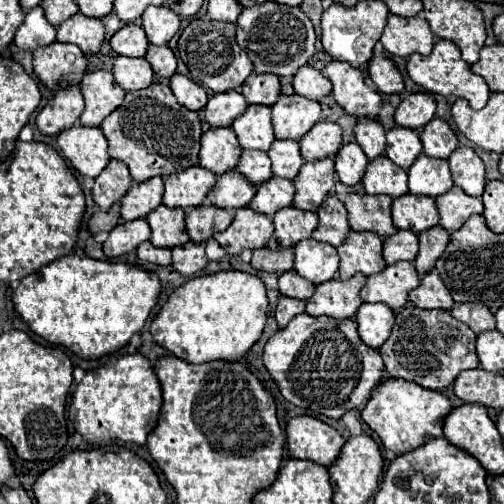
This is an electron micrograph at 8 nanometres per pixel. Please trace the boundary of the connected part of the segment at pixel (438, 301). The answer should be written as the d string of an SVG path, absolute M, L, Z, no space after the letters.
M428 272L422 278L422 284L410 292L410 302L414 302L418 308L424 310L432 310L432 308L450 310L454 306L448 288L440 280L440 276L436 276L436 272Z

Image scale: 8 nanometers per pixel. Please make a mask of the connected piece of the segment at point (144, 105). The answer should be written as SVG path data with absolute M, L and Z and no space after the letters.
M156 82L146 90L136 90L136 92L128 92L122 106L116 108L104 122L102 122L102 132L108 138L108 152L112 158L122 160L132 174L134 182L146 182L154 176L168 176L168 174L176 174L182 172L186 168L192 168L198 164L198 152L200 152L200 136L202 136L202 126L200 126L200 118L196 112L182 108L170 86Z

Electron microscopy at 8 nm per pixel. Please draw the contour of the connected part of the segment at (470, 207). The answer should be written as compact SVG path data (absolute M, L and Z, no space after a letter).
M452 186L446 194L436 198L440 212L440 226L448 232L456 232L472 214L482 214L482 198L472 198L458 186Z

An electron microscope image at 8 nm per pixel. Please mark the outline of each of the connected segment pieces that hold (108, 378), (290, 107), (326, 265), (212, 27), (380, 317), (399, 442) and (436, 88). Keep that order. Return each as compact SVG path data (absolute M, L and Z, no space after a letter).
M124 354L114 366L104 366L84 376L72 396L68 416L76 432L88 444L100 446L110 440L122 440L144 446L148 434L158 424L160 408L162 388L150 360L146 360L142 354Z
M280 96L272 106L272 126L278 140L300 140L318 120L320 104L304 96Z
M314 238L300 240L294 246L294 254L294 270L316 286L332 280L338 272L338 252L330 244L320 244Z
M206 16L194 18L184 28L184 32L178 40L178 50L180 50L182 62L190 70L190 78L196 84L200 84L212 92L238 90L254 70L248 54L236 44L236 24L216 22Z
M382 302L362 304L360 310L356 312L356 322L358 322L358 332L362 342L378 350L392 332L394 312L392 308L388 308L388 304Z
M392 378L376 386L370 402L366 404L366 408L360 410L360 414L362 420L368 424L368 428L380 438L382 446L394 452L396 456L402 456L424 444L428 436L440 438L444 418L450 414L450 410L452 404L444 394L436 390L426 390L416 382Z
M438 40L434 44L434 50L430 56L420 56L420 54L412 54L408 60L408 76L412 78L414 84L422 86L426 92L434 92L440 96L456 96L456 98L464 98L470 102L470 106L474 110L480 110L486 106L490 90L484 84L484 80L480 76L476 76L470 66L460 58L460 48L456 48L456 44L452 44L450 40Z

